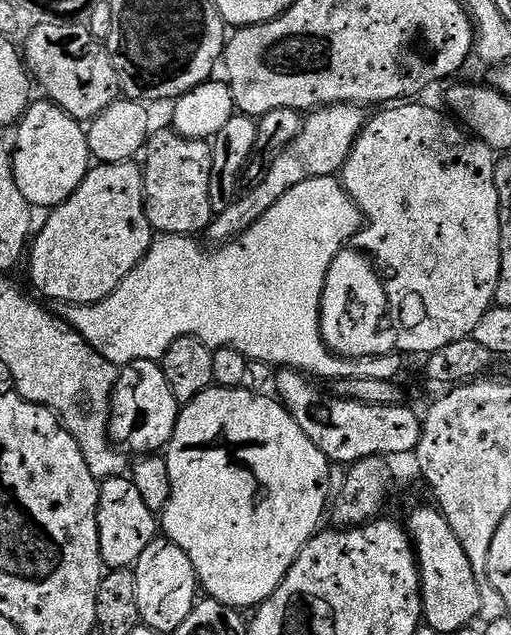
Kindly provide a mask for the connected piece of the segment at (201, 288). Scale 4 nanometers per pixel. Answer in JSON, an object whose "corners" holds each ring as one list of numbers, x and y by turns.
{"corners":[[335,176,309,178,309,182,301,182,301,186,293,186,293,190,289,190,289,194,285,194,285,198,281,198,276,204,269,206,269,210,265,210,263,217,257,222,253,222,253,226,249,226,249,230,245,230,236,240,231,241,229,244,216,247,214,250,204,246,202,243,199,245,198,243,200,241,193,236,156,235,152,239,151,248,145,254,145,258,141,258,139,265,123,279,121,286,117,286,117,290,113,290,113,294,109,294,104,300,96,304,70,305,66,309,65,319,73,330,77,330,81,334,81,338,85,338,85,342,89,342,89,346,93,346,93,350,97,350,97,354,101,354,101,358,105,358,109,362,120,366,126,366,126,364,127,366,133,366,139,360,162,361,163,355,167,353,169,346,173,346,173,342,177,342,177,338,192,336,200,340,209,349,232,348,233,350,241,350,241,354,245,354,248,361,255,363,256,360,259,364,276,364,276,369,294,370,304,373,308,377,318,378,320,381,324,380,323,382,348,380,349,378,399,380,403,372,404,357,402,355,338,356,323,341,323,331,319,325,319,311,321,310,321,302,323,301,323,287,325,286,325,278,329,274,329,266,333,262,335,255,343,251,344,248,348,247,358,237,364,224,363,211,355,205,351,195,343,188,342,183]]}

